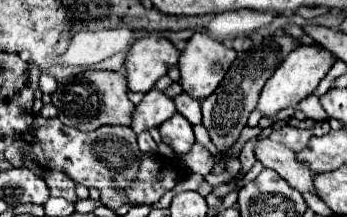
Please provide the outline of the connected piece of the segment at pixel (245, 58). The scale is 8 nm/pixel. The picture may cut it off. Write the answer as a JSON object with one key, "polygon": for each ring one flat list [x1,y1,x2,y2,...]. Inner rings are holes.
{"polygon":[[278,33,278,35,266,37,260,45,254,45,246,53,240,53,234,59,234,63,230,65,228,73,224,75,224,81,216,87,216,91,212,95,208,95,202,101,202,125,208,129,210,139,220,149,220,153,226,153,230,149,230,145,236,143,240,131,246,125,248,115,256,107,260,89,274,75,274,71,288,57,288,53,292,49,296,49,298,45,300,45,298,39,294,39,294,37,286,35,286,33]]}

